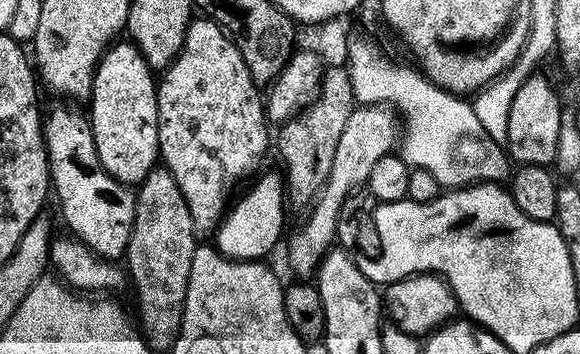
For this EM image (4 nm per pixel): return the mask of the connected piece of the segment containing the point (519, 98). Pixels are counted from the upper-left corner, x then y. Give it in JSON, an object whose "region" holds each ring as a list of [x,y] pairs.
{"region":[[[533,73],[516,89],[512,100],[512,113],[508,113],[508,137],[505,153],[515,164],[550,167],[556,157],[560,141],[560,125],[564,118],[562,105],[554,87],[541,73]]]}

